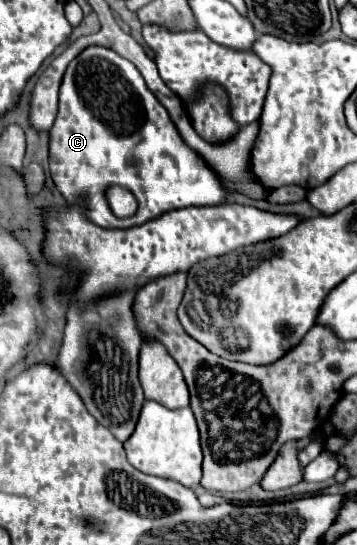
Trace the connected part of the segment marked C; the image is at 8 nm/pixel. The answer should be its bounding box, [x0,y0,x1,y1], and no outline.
[49,46,233,228]

